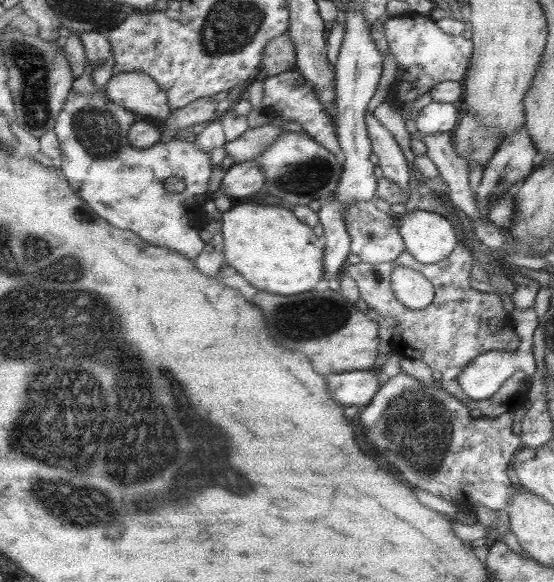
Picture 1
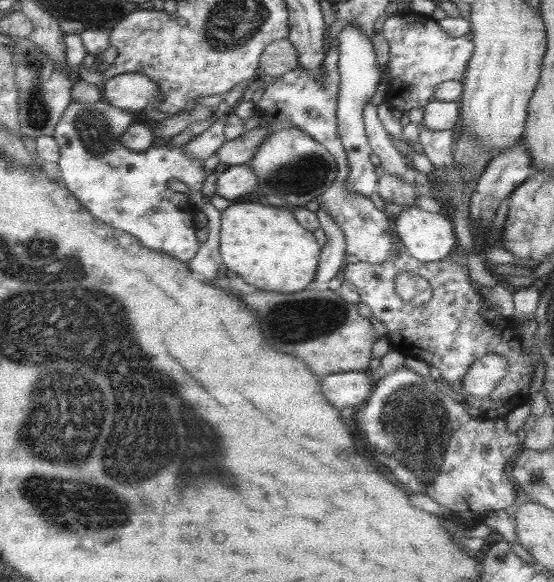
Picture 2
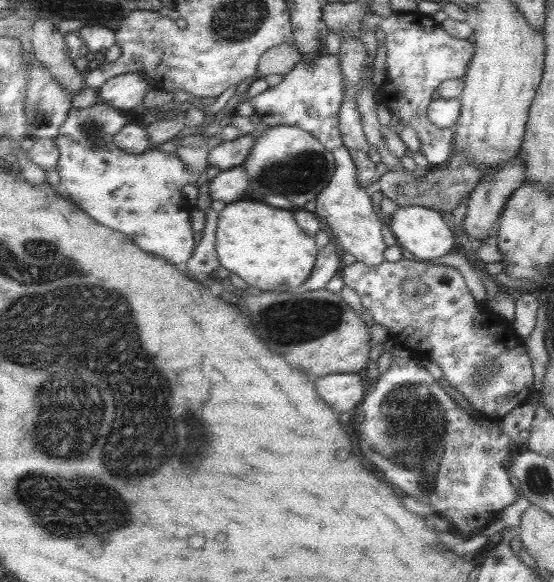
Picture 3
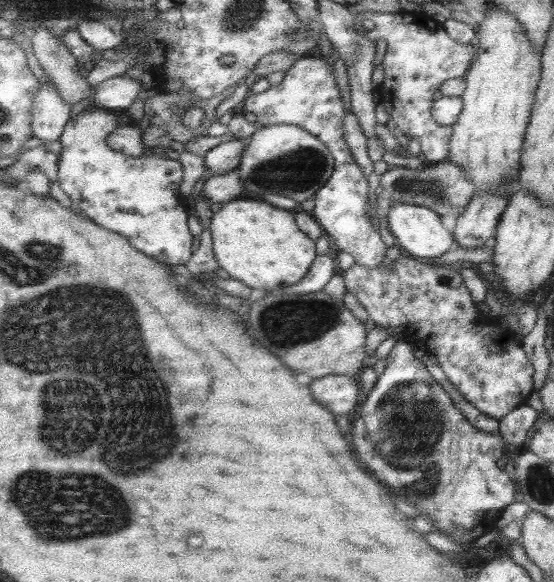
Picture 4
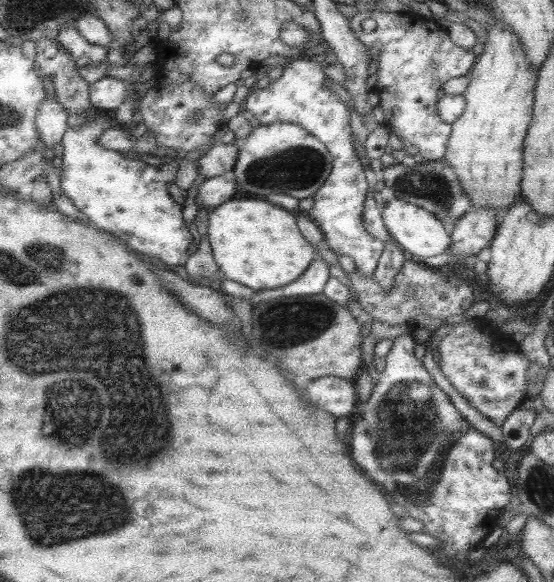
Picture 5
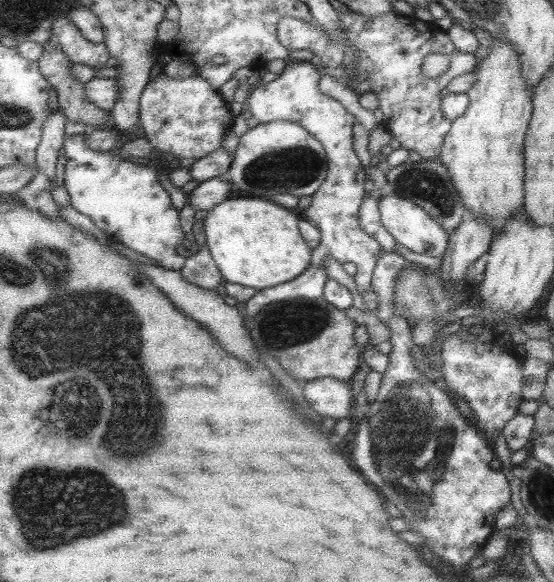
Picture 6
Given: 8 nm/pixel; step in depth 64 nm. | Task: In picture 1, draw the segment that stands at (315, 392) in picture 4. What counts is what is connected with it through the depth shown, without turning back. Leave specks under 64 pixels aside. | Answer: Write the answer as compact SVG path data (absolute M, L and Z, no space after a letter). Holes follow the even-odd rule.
M372 369L335 374L327 378L327 388L331 388L331 398L341 402L341 406L365 406L377 392L383 380Z

